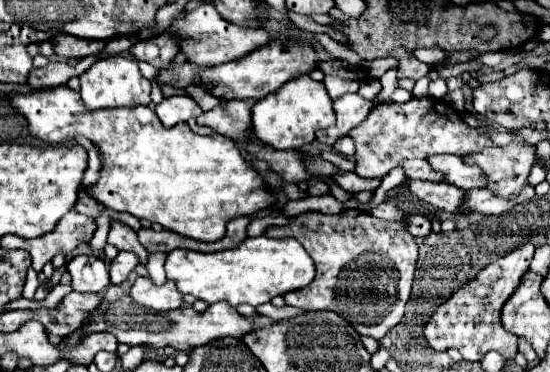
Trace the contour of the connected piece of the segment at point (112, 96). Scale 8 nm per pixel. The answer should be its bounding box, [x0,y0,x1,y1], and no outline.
[80,57,152,109]

